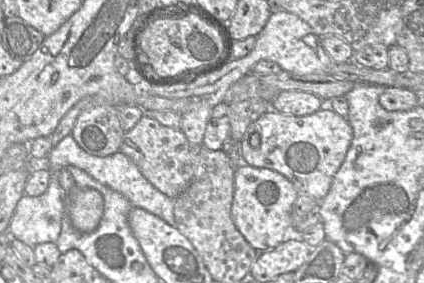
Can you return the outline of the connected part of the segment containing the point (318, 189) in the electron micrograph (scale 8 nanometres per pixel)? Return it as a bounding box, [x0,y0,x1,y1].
[240,105,353,202]

